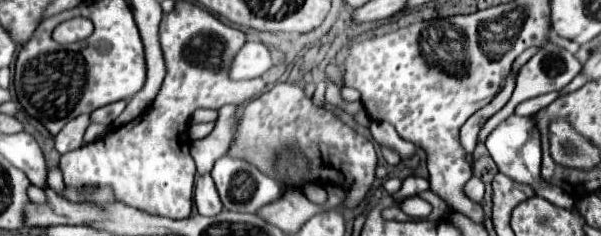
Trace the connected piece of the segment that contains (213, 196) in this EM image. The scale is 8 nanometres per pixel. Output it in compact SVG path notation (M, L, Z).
M209 173L205 177L197 177L197 183L195 183L195 205L197 205L199 215L205 215L205 217L213 217L213 215L223 211L223 203L221 203L221 199L217 195L215 183L213 183Z

